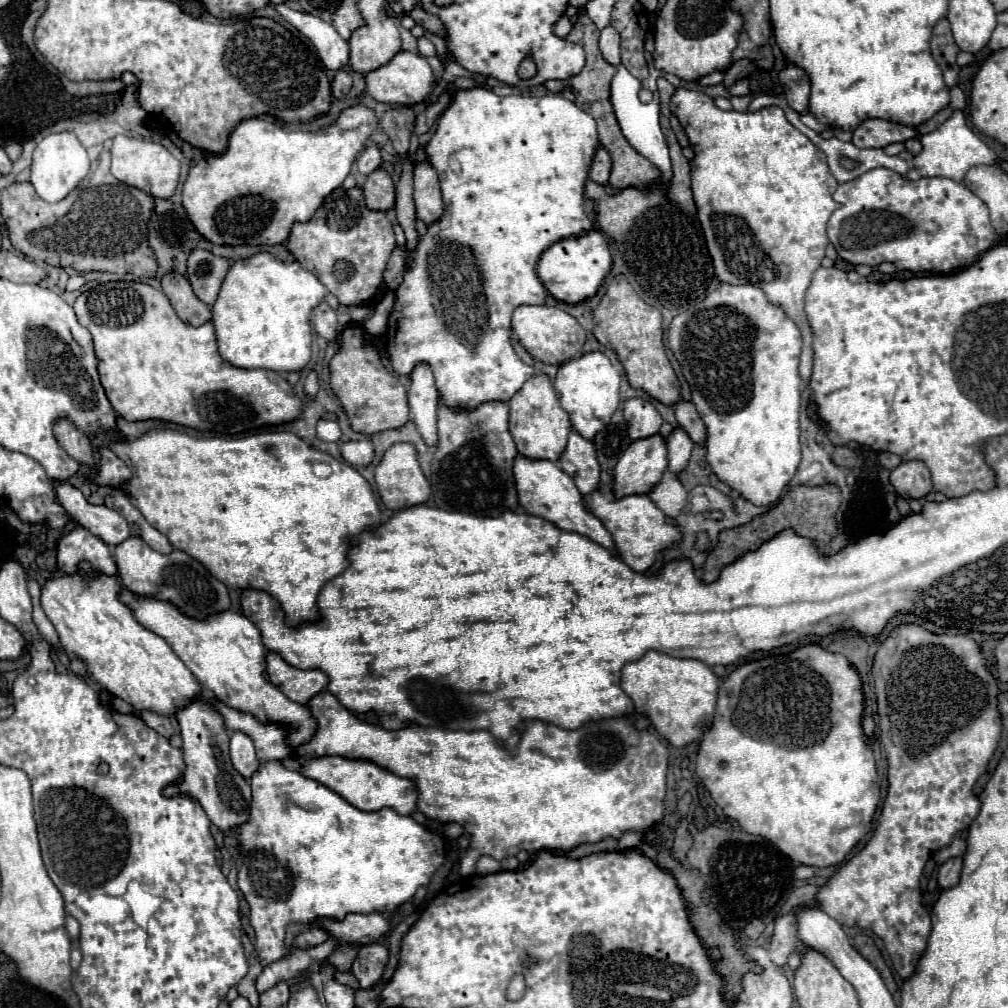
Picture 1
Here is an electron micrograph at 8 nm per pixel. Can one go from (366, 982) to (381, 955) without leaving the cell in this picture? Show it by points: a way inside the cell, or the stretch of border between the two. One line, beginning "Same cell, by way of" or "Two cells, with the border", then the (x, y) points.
Same cell, by way of (373, 959)

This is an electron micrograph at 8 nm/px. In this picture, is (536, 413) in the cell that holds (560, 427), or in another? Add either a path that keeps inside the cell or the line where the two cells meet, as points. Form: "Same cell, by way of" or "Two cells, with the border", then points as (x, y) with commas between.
Same cell, by way of (553, 425), (542, 421)

